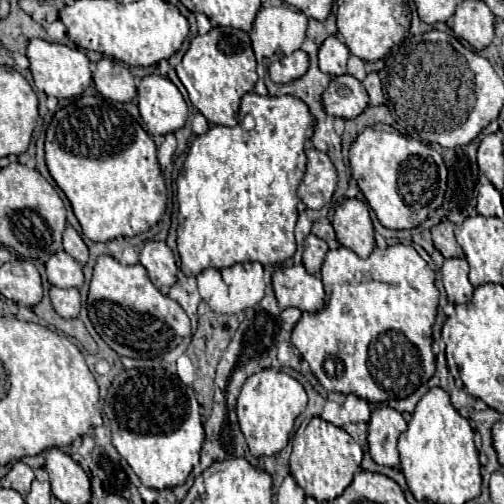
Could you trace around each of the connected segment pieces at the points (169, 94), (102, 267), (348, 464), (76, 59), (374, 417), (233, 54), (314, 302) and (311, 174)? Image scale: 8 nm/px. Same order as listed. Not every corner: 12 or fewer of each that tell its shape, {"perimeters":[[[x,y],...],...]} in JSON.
{"perimeters":[[[161,74],[139,82],[137,104],[151,136],[187,122],[183,94]],[[95,262],[87,310],[119,356],[191,336],[185,310],[141,264]],[[313,418],[293,438],[291,476],[317,502],[343,494],[361,446]],[[31,38],[29,70],[39,92],[79,96],[91,84],[79,48]],[[371,412],[369,452],[379,466],[399,468],[401,412]],[[249,34],[195,36],[177,76],[211,124],[237,126],[257,82]],[[303,264],[273,274],[279,308],[317,312],[323,306],[321,278]],[[307,148],[297,194],[315,210],[331,200],[337,170],[325,152]]]}

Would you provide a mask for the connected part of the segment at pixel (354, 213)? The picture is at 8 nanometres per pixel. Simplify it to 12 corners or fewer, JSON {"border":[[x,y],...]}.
{"border":[[357,198],[335,208],[337,240],[367,258],[375,248],[369,208]]}

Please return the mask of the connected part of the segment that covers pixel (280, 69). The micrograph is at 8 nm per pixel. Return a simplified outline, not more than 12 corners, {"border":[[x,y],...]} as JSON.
{"border":[[303,50],[269,66],[275,84],[289,84],[307,72]]}

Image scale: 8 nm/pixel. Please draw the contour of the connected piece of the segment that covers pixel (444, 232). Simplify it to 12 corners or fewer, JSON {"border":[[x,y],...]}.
{"border":[[441,220],[433,244],[443,258],[463,258],[455,240],[455,224]]}

